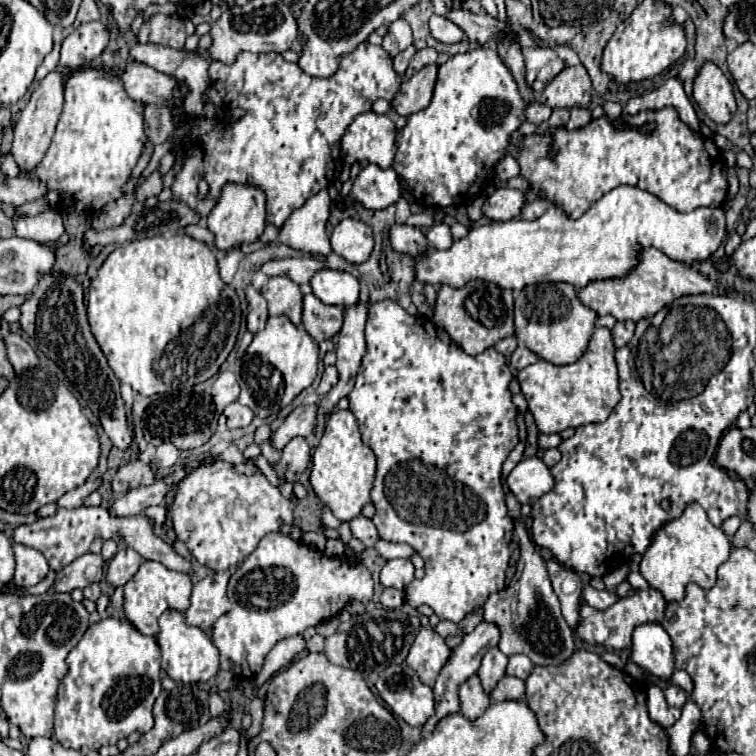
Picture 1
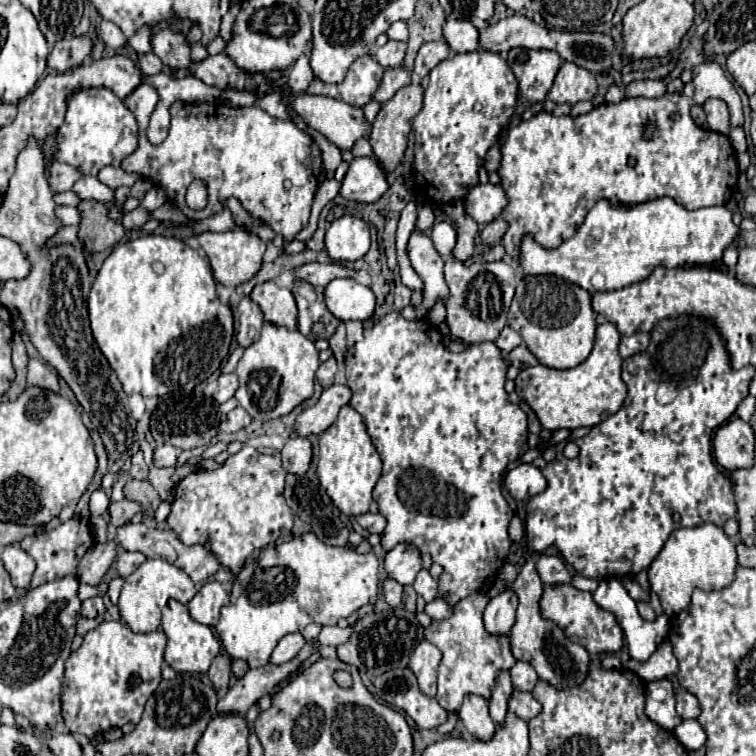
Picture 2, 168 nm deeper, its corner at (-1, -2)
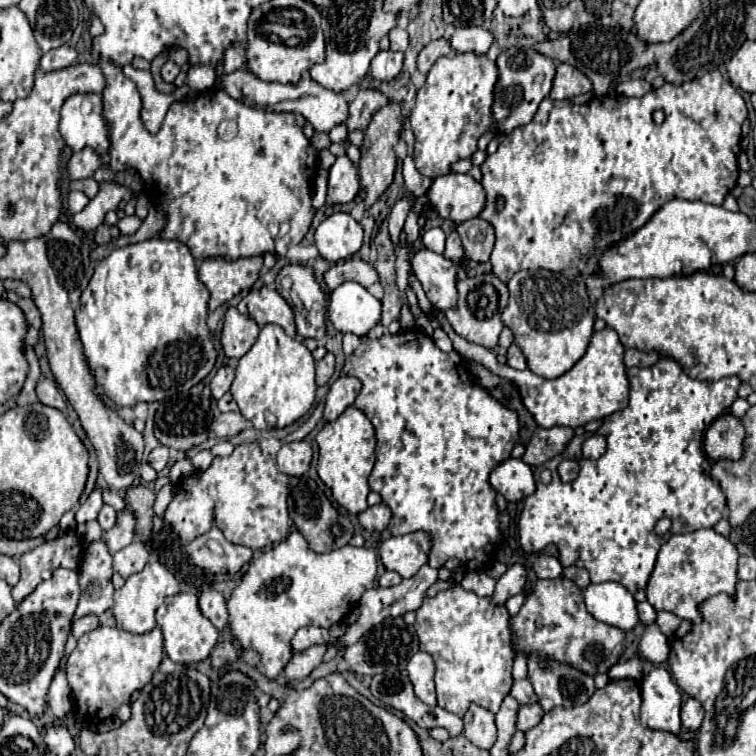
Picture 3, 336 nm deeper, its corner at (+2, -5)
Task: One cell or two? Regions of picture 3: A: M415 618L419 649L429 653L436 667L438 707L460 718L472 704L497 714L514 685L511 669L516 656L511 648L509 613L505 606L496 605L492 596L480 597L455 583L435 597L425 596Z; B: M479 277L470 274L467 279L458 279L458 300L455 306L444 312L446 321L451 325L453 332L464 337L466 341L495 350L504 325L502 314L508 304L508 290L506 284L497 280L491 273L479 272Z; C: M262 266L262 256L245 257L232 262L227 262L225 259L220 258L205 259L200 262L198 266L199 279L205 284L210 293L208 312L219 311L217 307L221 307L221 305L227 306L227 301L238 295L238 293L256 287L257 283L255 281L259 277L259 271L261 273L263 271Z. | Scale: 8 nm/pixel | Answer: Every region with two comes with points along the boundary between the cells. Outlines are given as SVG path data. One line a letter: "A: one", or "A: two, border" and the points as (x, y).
A: one
B: one
C: one

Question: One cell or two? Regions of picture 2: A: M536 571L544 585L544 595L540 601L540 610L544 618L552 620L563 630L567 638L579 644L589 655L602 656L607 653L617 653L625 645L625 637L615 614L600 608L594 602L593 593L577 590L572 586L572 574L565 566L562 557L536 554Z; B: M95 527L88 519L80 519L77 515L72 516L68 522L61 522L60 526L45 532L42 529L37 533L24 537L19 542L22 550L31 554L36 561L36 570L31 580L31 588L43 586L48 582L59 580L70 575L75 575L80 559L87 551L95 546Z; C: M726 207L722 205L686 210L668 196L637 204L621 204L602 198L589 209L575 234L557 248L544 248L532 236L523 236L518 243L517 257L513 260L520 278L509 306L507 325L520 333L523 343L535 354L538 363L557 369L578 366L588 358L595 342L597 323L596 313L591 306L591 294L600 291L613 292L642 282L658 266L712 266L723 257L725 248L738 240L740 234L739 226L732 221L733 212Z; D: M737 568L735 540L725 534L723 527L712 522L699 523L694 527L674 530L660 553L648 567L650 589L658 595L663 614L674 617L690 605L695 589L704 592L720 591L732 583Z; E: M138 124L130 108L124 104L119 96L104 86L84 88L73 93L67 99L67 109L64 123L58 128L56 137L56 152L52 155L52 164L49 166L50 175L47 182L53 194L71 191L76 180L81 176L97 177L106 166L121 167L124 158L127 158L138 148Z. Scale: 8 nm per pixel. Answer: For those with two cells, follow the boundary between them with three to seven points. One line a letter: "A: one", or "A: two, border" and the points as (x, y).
A: two, border (544, 585), (558, 584), (571, 585)
B: one
C: two, border (520, 277), (556, 275), (579, 285), (590, 294)
D: one
E: two, border (52, 163), (54, 161), (67, 163), (81, 175)

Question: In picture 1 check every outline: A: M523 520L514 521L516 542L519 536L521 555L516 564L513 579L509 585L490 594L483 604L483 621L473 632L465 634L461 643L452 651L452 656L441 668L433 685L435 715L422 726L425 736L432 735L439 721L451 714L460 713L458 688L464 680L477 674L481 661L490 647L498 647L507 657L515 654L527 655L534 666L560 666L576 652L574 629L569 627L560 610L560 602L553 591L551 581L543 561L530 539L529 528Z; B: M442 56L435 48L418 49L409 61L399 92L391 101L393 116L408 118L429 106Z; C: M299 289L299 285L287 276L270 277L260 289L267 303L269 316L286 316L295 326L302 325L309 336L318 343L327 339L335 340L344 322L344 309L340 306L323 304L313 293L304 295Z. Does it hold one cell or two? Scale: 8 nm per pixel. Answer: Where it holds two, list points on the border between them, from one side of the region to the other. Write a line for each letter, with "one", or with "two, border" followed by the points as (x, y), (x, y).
A: two, border (483, 621), (492, 622), (499, 629), (498, 646)
B: two, border (437, 63), (425, 65), (403, 80)
C: two, border (303, 294), (302, 309), (301, 324)

